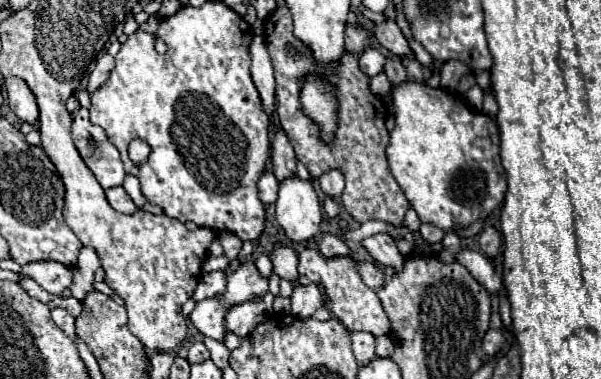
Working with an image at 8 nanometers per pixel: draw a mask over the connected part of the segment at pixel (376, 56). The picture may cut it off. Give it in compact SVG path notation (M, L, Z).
M366 48L364 54L360 56L360 70L368 76L376 76L384 72L384 64L386 64L386 56L378 48Z

